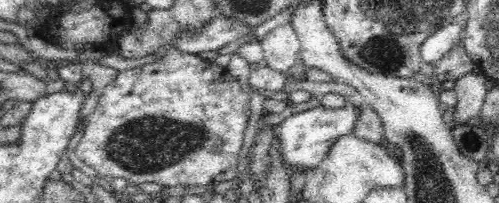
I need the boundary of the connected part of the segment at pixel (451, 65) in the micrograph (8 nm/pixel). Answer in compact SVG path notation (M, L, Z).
M460 39L458 43L453 46L451 51L448 51L434 65L433 76L436 77L438 81L448 81L448 80L458 80L460 77L472 73L474 62L466 52L466 47L464 41Z

